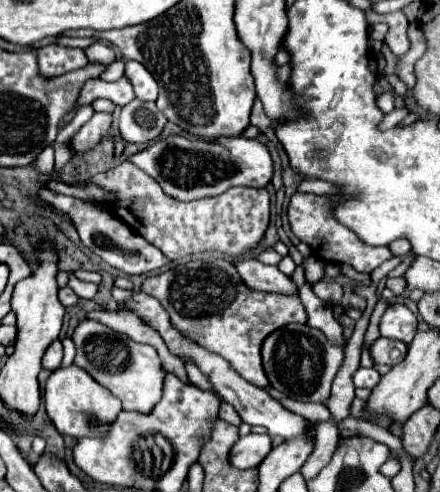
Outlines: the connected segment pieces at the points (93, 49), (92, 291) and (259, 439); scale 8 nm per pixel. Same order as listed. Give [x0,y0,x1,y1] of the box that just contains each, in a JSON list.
[[85,41,115,65],[68,272,98,300],[231,433,273,469]]

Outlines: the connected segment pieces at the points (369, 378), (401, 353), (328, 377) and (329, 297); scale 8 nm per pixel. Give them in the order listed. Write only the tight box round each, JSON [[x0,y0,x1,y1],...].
[[353,367,381,389],[371,337,407,365],[261,323,345,401],[313,281,343,305]]

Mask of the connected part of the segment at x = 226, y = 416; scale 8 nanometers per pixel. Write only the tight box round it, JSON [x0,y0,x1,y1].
[219,403,243,427]

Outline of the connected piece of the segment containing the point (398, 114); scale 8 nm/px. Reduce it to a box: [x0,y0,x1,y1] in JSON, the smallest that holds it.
[377,109,407,131]

